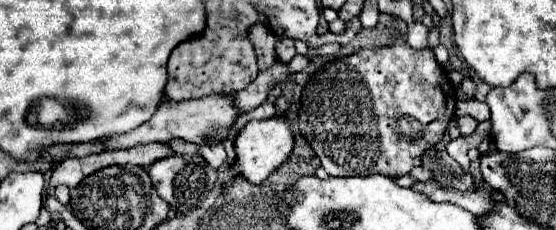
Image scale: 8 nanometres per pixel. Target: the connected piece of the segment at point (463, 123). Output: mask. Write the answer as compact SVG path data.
M461 116L461 118L455 118L457 120L457 128L461 130L461 136L465 138L465 136L469 136L469 134L473 134L473 130L477 128L477 120L475 118L471 118L471 116Z

